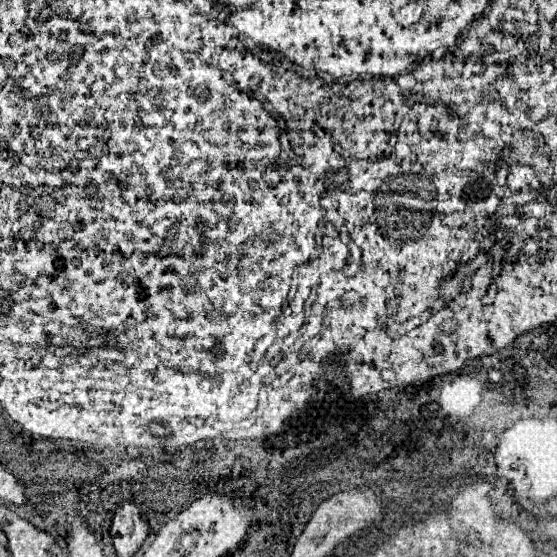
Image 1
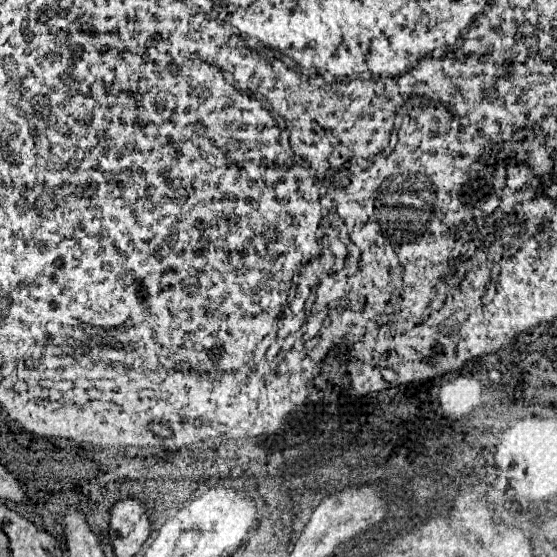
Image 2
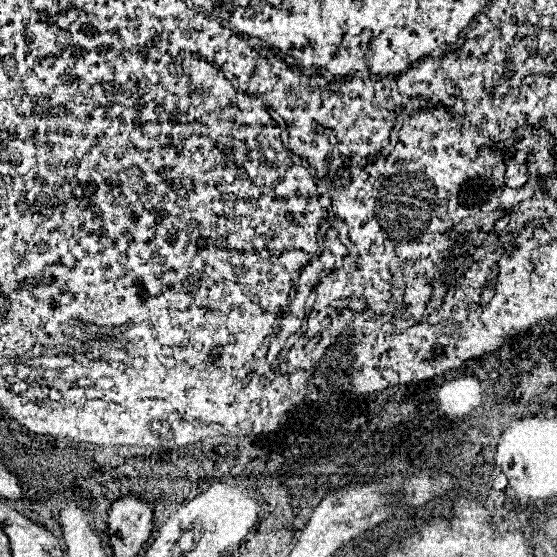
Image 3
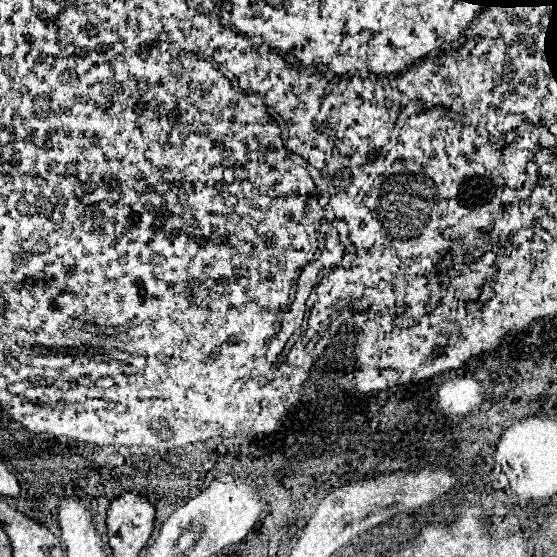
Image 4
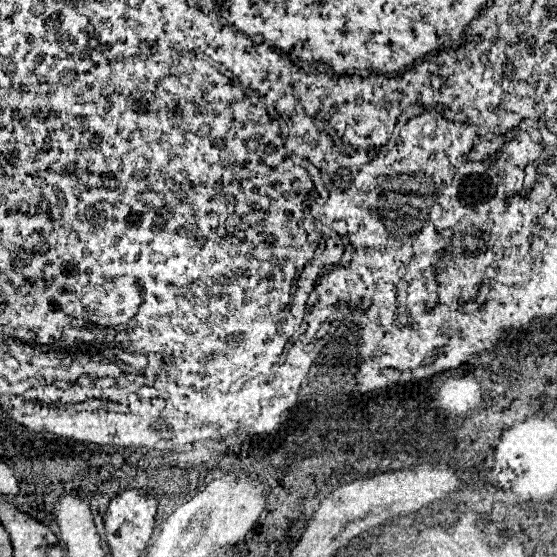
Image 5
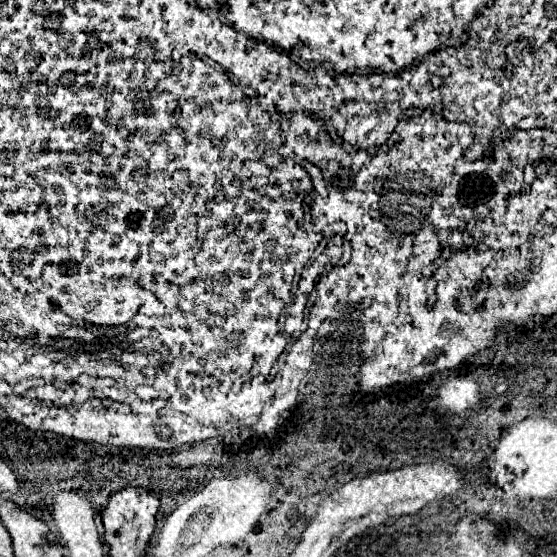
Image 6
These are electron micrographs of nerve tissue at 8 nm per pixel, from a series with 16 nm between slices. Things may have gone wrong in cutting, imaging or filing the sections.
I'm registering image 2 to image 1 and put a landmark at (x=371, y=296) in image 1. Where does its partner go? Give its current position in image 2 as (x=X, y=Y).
(x=371, y=296)

